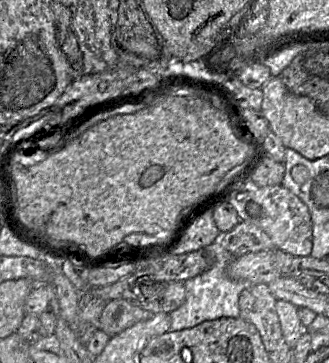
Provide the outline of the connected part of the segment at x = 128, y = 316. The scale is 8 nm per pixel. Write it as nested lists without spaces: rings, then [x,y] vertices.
[[[127,299],[106,302],[99,320],[99,330],[111,337],[130,328],[134,324],[150,319],[154,313],[141,309]]]

